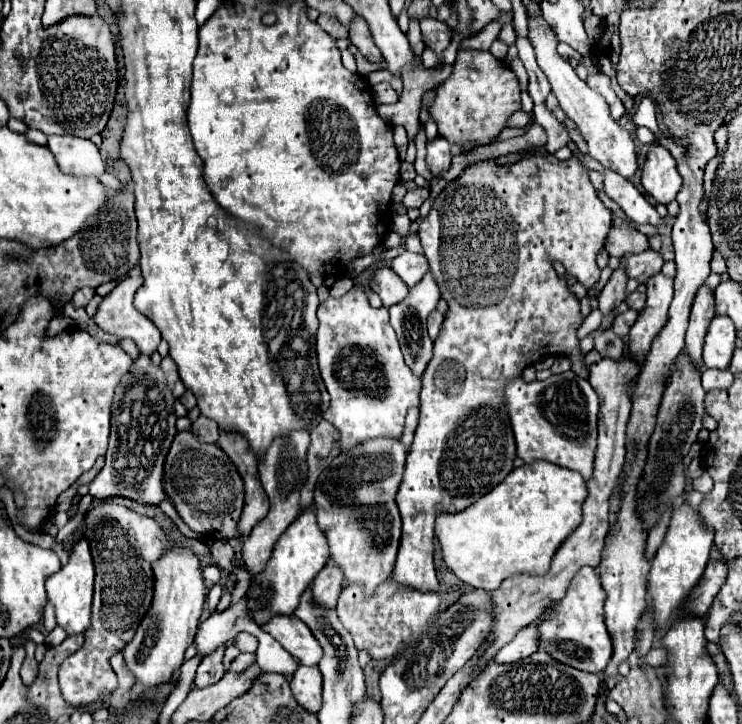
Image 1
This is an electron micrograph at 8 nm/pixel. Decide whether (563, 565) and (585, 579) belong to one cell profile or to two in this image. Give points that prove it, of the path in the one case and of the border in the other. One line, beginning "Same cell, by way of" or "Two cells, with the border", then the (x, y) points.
Two cells, with the border (563, 598), (566, 595), (566, 590), (569, 590), (574, 574), (577, 574), (578, 570), (581, 570), (584, 566), (597, 569)

